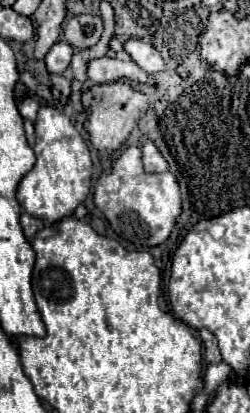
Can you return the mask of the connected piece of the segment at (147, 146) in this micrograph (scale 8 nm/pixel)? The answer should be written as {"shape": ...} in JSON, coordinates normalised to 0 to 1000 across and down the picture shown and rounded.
{"shape":[[[580,339],[564,349],[564,363],[572,363],[572,407],[588,416],[660,416],[668,412],[668,392],[644,383],[628,354],[612,354],[612,344]]]}

